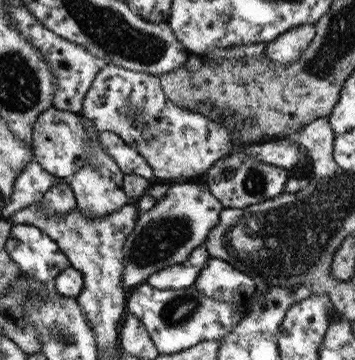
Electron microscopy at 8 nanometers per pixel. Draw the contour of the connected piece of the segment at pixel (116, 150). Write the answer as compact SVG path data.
M110 133L110 137L104 137L106 141L102 143L102 147L116 159L116 163L120 167L120 170L124 175L135 174L151 180L154 176L154 171L146 159L142 155L138 154L134 147L128 147L126 142L120 137L116 137L116 134Z

